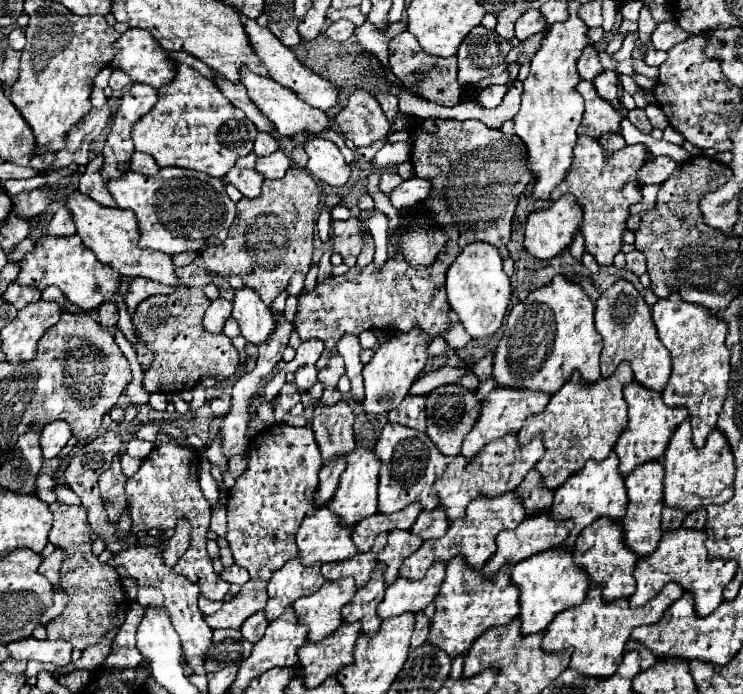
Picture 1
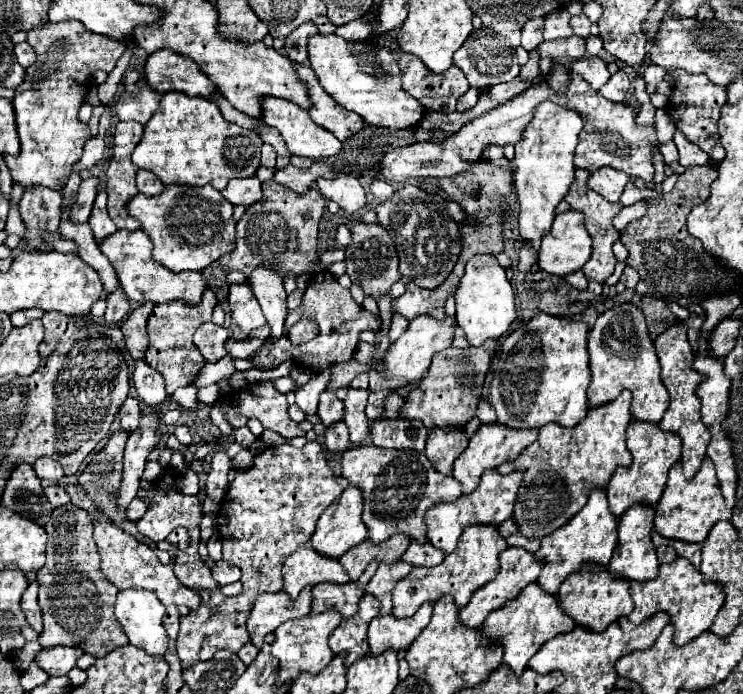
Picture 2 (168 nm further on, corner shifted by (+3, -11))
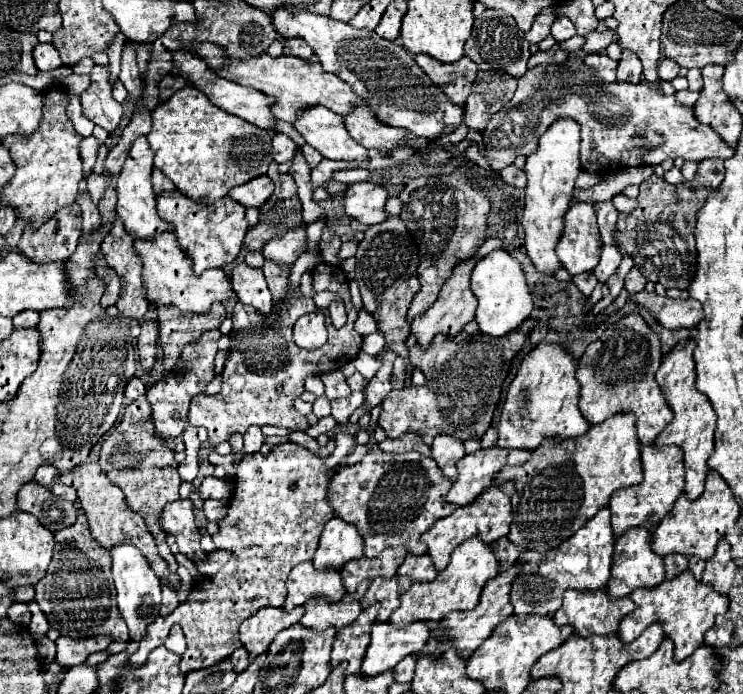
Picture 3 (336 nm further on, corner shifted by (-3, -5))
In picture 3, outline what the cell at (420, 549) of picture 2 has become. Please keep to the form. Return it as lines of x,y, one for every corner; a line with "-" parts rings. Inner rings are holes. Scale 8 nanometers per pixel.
408,552
404,564
398,568
398,574
410,576
412,580
434,580
436,578
436,568
432,564
432,558
428,554
412,554

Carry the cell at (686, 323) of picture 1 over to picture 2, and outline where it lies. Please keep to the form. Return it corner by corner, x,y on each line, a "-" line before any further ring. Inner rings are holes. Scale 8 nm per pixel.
676,322
672,328
668,328
664,334
660,334
656,338
654,346
656,346
658,358
660,358
660,366
662,366
660,380
670,394
670,406
668,406
668,410
666,410
666,414
664,414
664,418
660,420
658,426
664,432
674,432
674,434
680,436
680,440
682,440
682,470
684,470
684,476
688,480
692,480
692,476
702,466
702,460
706,456
706,446
710,442
710,432
704,428
704,424
700,420
700,400
696,396
696,388
698,388
702,376
692,370
694,352
688,344
684,324

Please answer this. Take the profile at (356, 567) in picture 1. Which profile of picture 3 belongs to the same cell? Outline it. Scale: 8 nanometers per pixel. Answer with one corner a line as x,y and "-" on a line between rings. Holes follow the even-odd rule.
370,580
362,582
360,588
354,594
344,594
340,602
330,602
328,598
308,598
304,604
306,612
300,620
300,624
314,628
314,630
324,630
328,626
342,628
346,624
352,624
358,614
360,614
360,598
364,596

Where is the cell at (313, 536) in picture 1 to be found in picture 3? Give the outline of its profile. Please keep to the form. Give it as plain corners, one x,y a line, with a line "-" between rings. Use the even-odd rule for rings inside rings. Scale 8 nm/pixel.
302,562
294,566
286,580
286,588
286,610
294,610
296,606
304,604
310,596
324,596
332,602
338,602
346,594
340,570
316,570
312,562

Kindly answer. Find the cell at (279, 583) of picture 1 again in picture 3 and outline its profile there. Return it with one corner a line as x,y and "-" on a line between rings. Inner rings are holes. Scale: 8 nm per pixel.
266,606
266,608
260,608
254,616
250,616
240,626
240,640
244,648
250,652
250,658
256,658
264,650
268,650
268,646
272,644
272,638
280,630
300,622
302,616
304,616
304,606
296,606
296,610
292,612
286,612
284,608

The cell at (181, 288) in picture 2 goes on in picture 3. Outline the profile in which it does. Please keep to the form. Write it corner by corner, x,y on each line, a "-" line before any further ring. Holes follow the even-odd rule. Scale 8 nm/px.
164,232
154,240
134,240
134,248
142,260
142,286
152,304
174,304
184,312
202,314
212,302
224,302
234,296
224,270
208,270
200,276
192,274
192,262
180,250
172,232

